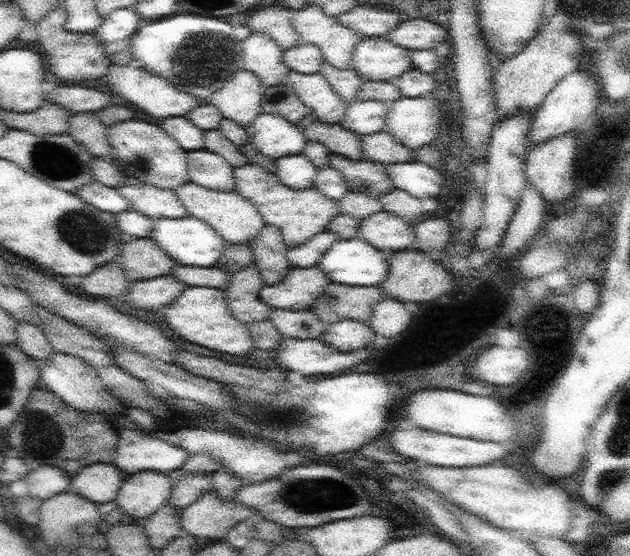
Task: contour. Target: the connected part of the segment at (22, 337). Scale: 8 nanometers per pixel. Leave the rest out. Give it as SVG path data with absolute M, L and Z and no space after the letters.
M25 319L17 321L17 345L37 363L51 357L53 353L45 331L41 331L33 321L25 321Z

